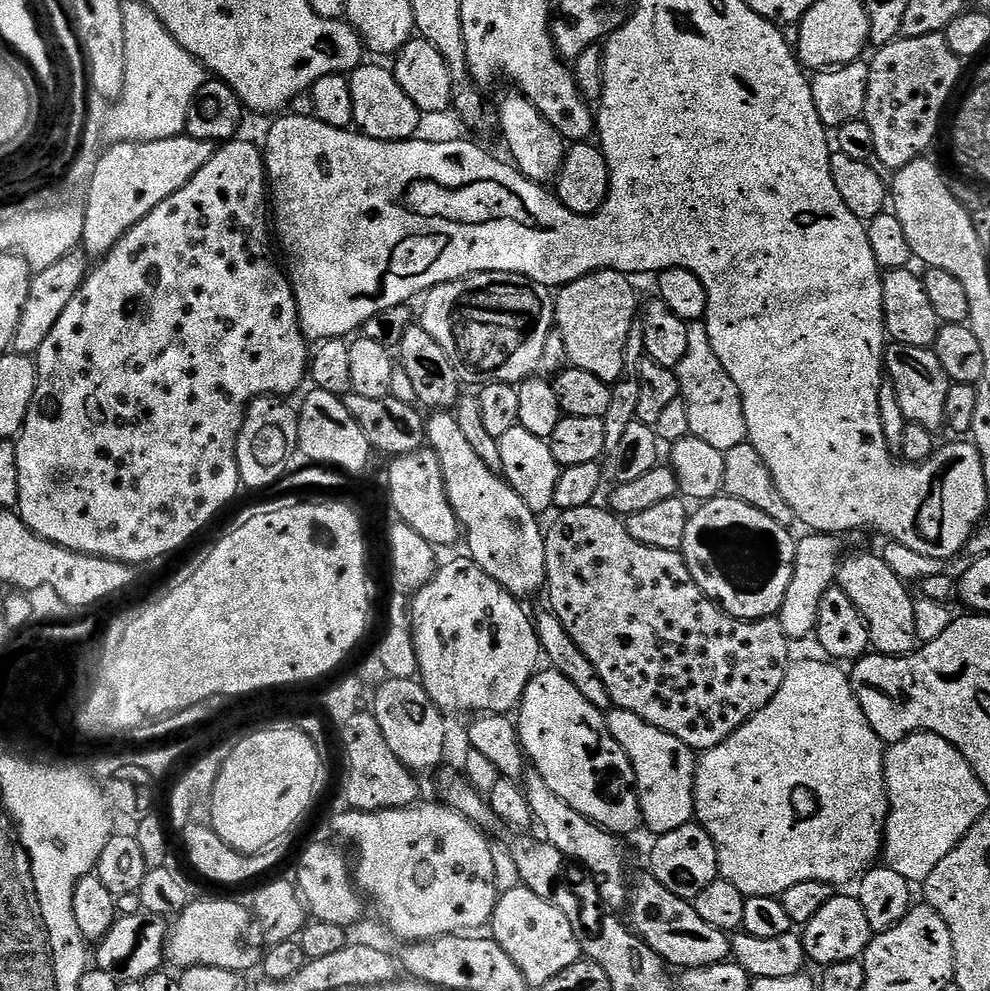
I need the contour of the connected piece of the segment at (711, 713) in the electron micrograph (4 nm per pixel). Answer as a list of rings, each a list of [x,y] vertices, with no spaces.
[[[595,503],[582,506],[578,510],[566,510],[557,515],[557,520],[552,525],[547,525],[544,541],[546,542],[546,597],[548,596],[547,607],[556,615],[558,622],[562,622],[562,626],[566,626],[566,634],[570,634],[570,638],[574,638],[574,646],[578,646],[578,650],[582,650],[582,654],[586,654],[586,658],[590,658],[590,666],[594,666],[594,670],[598,670],[598,678],[602,678],[602,682],[606,682],[606,690],[610,694],[613,705],[622,710],[630,710],[630,714],[638,714],[638,718],[642,718],[642,722],[650,722],[650,726],[658,726],[658,730],[666,730],[666,734],[674,734],[674,738],[678,738],[678,742],[682,742],[687,748],[691,748],[693,752],[699,754],[710,750],[714,746],[718,746],[722,742],[726,742],[726,738],[730,738],[734,734],[734,730],[742,727],[750,718],[754,718],[754,714],[758,714],[758,710],[762,710],[770,702],[770,698],[774,698],[774,694],[778,694],[778,686],[782,686],[782,678],[786,678],[786,670],[790,663],[788,657],[788,645],[790,639],[783,632],[782,626],[776,618],[766,620],[736,620],[728,612],[724,611],[715,600],[711,600],[707,594],[698,586],[698,582],[694,582],[694,578],[690,574],[690,570],[686,566],[683,555],[674,550],[658,550],[654,546],[642,546],[642,542],[634,542],[634,538],[630,538],[628,533],[628,525],[615,512],[607,507],[596,508]]]

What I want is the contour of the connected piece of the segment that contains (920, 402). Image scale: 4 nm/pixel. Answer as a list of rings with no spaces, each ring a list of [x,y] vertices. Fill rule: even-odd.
[[[895,342],[887,345],[884,353],[886,376],[894,384],[898,394],[898,403],[908,422],[921,424],[933,430],[945,427],[946,394],[950,383],[942,362],[938,362],[932,348],[906,346]]]

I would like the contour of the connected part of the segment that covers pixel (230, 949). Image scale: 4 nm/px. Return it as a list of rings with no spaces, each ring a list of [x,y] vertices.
[[[193,899],[186,910],[175,917],[168,934],[166,956],[169,961],[177,964],[177,969],[193,968],[194,966],[214,966],[218,970],[230,970],[237,974],[248,972],[259,965],[262,960],[261,949],[256,949],[254,932],[254,916],[236,900],[196,900]]]

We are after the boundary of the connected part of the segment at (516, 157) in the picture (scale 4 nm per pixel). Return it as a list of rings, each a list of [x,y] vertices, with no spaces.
[[[509,90],[500,100],[500,128],[504,131],[505,142],[508,143],[507,155],[515,168],[536,184],[551,185],[564,165],[564,135],[554,126],[550,126],[550,122],[542,118],[539,110],[521,92],[515,90]]]

